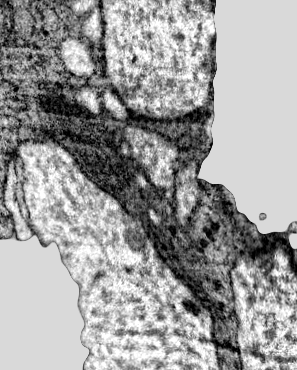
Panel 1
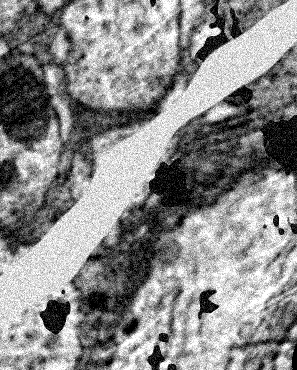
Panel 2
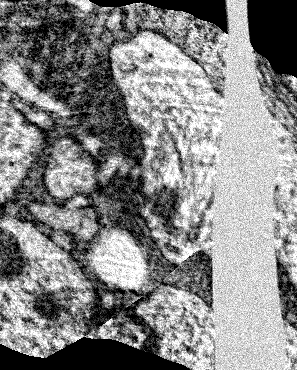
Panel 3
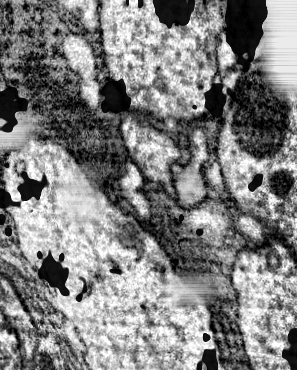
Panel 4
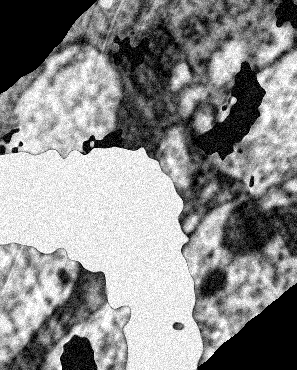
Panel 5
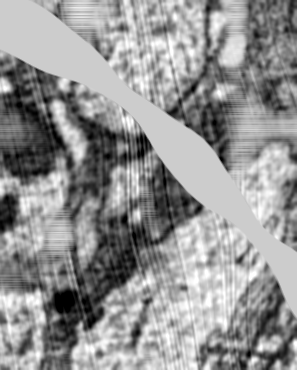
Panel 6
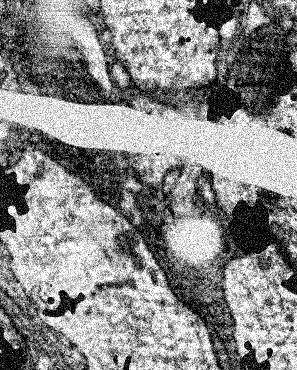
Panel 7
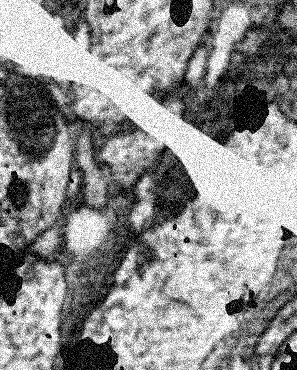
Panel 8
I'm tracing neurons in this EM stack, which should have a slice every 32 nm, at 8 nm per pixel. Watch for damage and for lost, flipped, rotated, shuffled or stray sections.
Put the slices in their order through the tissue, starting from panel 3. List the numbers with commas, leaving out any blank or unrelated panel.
3, 7, 8, 4, 5, 1, 2, 6

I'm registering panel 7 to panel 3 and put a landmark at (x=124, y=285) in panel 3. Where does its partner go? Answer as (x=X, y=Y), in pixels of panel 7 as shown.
(x=217, y=248)

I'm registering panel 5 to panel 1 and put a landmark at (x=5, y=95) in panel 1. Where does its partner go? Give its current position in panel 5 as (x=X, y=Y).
(x=124, y=11)

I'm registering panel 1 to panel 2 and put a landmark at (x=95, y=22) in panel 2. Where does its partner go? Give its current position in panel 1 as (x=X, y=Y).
(x=190, y=34)

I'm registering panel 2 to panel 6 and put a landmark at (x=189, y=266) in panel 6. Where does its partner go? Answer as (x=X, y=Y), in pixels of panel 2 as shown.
(x=211, y=269)

